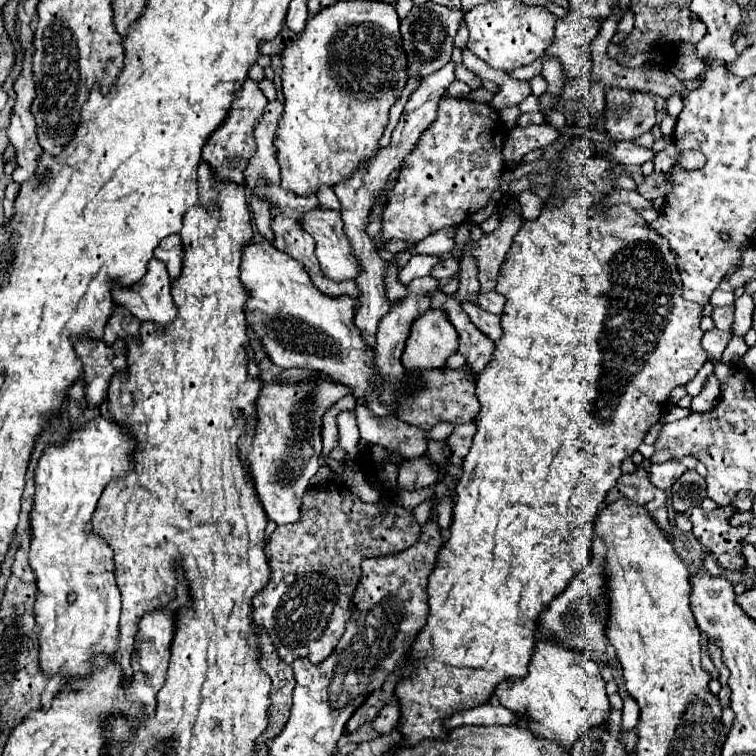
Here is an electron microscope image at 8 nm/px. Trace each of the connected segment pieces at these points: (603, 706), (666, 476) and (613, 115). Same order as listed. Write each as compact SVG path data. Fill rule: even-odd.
M549 641L537 643L527 677L503 681L497 685L495 695L503 707L517 715L517 727L531 731L537 739L553 741L563 749L571 749L589 729L607 725L607 715L611 713L597 663L589 661L581 651L561 649L559 645L549 645Z
M661 463L661 465L651 465L649 467L649 479L657 489L669 491L671 485L685 473L685 465L683 463Z
M615 87L605 97L605 131L611 139L633 141L655 125L655 101L647 93Z

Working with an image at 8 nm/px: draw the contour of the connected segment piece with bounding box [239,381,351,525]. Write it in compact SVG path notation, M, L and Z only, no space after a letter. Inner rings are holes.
M273 381L259 391L255 413L255 435L241 437L239 451L245 455L245 465L253 477L255 493L269 521L277 525L297 523L301 511L301 493L309 487L311 477L319 469L321 455L321 417L341 397L351 395L349 387L337 385L289 385Z

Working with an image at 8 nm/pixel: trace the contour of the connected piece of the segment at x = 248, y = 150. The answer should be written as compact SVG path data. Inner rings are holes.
M251 79L245 81L245 89L241 89L239 99L233 103L233 109L231 109L229 117L225 119L225 125L221 125L221 129L217 129L217 133L213 133L213 137L209 137L209 141L203 149L203 161L213 169L215 177L219 181L243 185L243 181L245 181L243 171L245 171L249 159L255 155L255 149L257 149L253 129L255 129L257 121L261 119L265 105L267 105L267 99L261 93L259 85Z

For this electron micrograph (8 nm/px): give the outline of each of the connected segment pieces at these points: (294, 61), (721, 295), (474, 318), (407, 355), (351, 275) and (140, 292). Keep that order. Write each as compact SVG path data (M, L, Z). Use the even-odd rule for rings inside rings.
M341 1L337 5L331 5L329 9L323 9L317 13L317 17L311 17L307 21L307 27L303 33L297 35L297 41L283 51L283 95L285 95L285 109L279 121L275 149L277 149L277 163L281 167L281 187L291 189L297 195L315 195L319 187L335 187L341 181L347 181L355 171L363 169L365 163L381 149L379 139L383 137L383 131L389 123L389 109L397 103L401 97L401 91L407 85L407 53L403 49L403 39L399 33L399 17L393 5L381 5L381 1Z
M715 289L709 297L709 303L713 307L725 307L725 305L733 305L735 299L733 299L733 293L727 293L727 291L721 291L721 289Z
M461 303L463 311L469 315L471 323L485 335L489 337L491 341L495 341L499 335L501 335L501 327L499 327L499 315L493 315L493 313L487 313L483 309L479 309L475 303Z
M429 309L413 323L401 363L409 373L437 369L445 367L447 357L455 351L457 333L453 325L449 325L443 313Z
M311 209L301 217L301 229L315 239L317 259L329 279L347 281L359 277L361 267L351 255L349 241L343 233L341 213L337 209Z
M159 259L149 261L147 275L143 277L143 281L139 281L137 285L133 285L133 289L117 289L115 287L113 289L113 301L119 307L129 309L141 323L151 321L157 327L167 327L177 317L177 307L175 307L173 297L171 297L171 281L169 281L169 275L167 275L165 265Z

